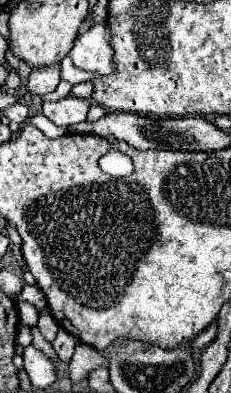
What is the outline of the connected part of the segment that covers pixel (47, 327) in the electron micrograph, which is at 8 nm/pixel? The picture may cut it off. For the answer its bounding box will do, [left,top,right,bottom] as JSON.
[39,308,59,342]

